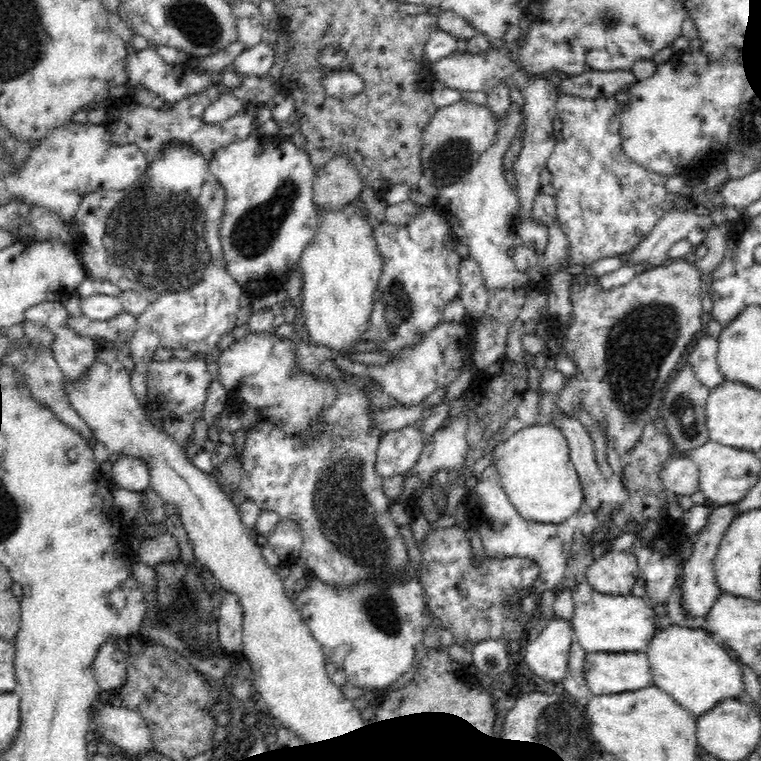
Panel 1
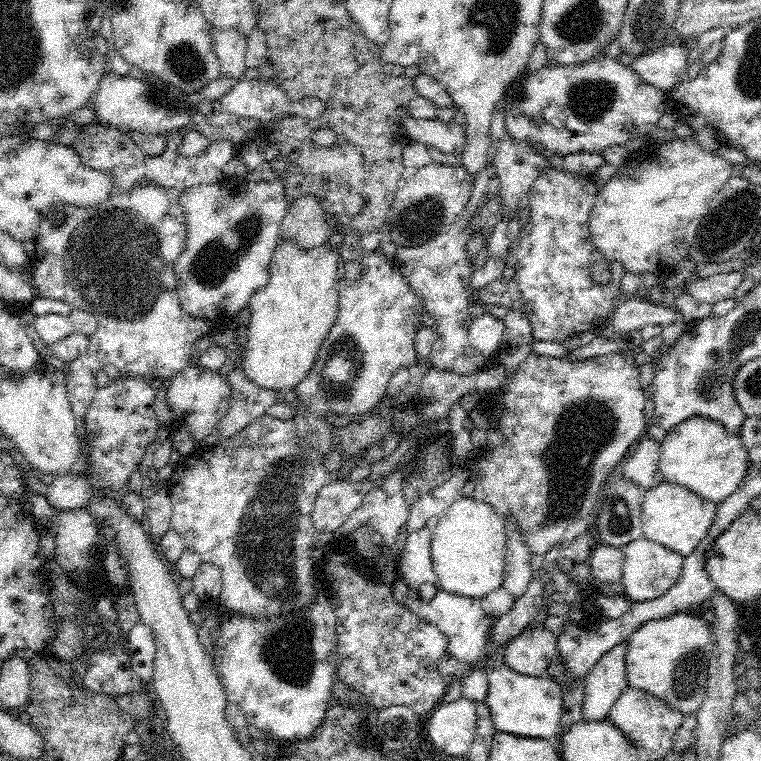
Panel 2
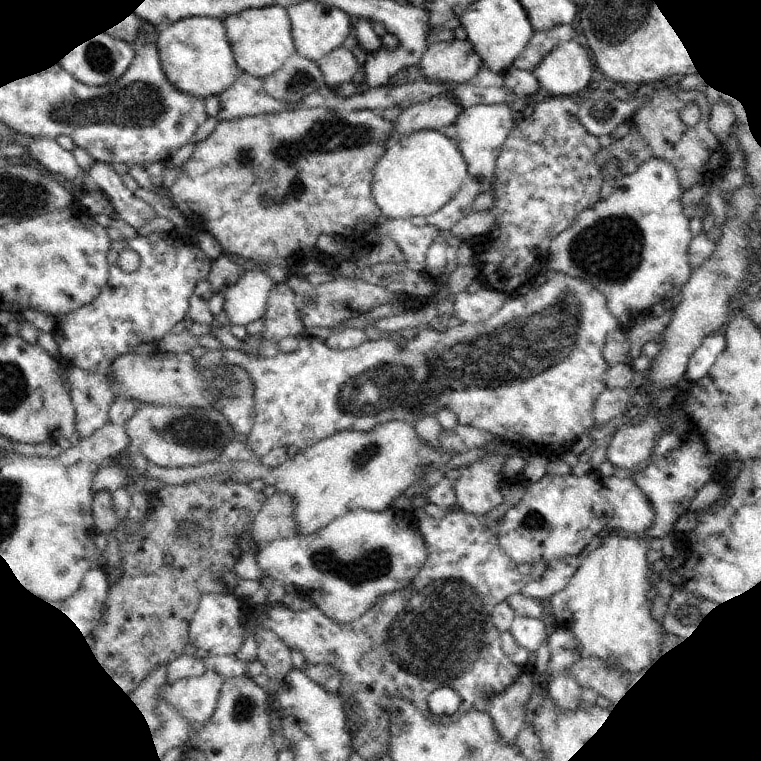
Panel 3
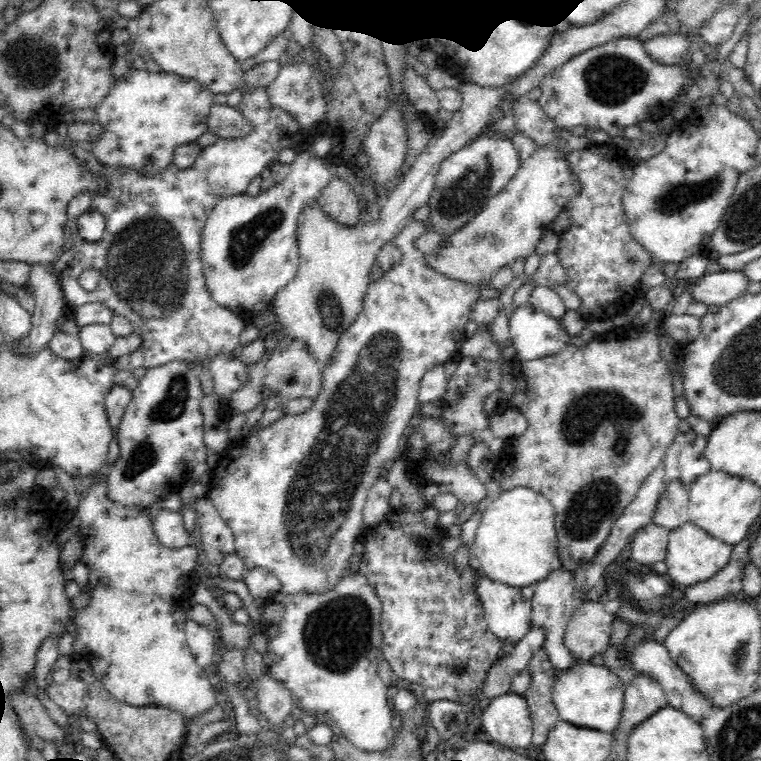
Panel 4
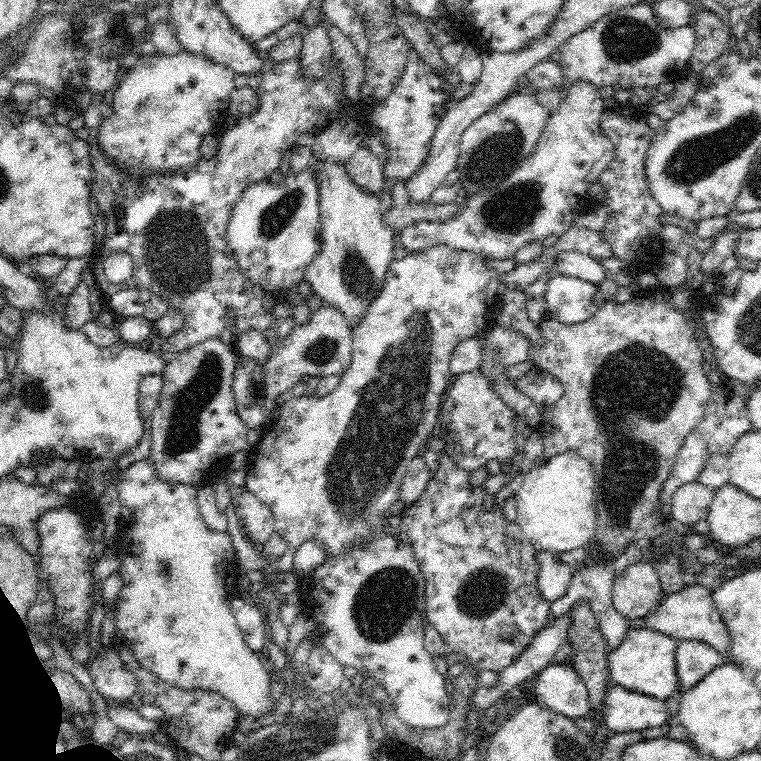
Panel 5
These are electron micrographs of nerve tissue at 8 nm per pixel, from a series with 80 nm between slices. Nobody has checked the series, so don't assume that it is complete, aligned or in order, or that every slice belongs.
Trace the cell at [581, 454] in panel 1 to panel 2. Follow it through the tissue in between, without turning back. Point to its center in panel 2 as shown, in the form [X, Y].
[518, 559]

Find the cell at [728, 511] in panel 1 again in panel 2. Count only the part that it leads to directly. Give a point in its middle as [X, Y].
[607, 681]

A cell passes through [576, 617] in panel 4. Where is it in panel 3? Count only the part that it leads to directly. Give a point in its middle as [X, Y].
[453, 60]

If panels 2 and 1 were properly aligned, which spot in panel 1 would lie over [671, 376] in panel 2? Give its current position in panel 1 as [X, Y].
[720, 279]

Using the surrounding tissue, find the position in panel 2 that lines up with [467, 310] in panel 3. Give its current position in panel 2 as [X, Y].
[336, 495]

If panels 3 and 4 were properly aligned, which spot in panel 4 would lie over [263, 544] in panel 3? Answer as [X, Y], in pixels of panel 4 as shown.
[327, 187]

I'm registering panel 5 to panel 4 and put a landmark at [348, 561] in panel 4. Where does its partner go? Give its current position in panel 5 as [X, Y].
[392, 537]

